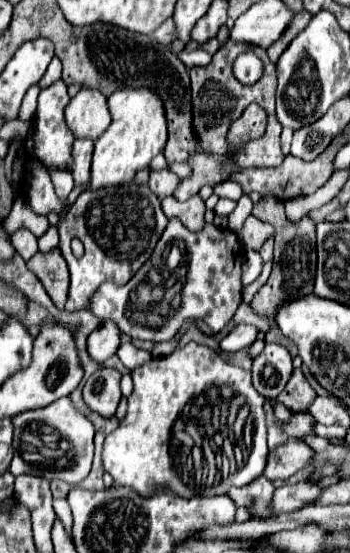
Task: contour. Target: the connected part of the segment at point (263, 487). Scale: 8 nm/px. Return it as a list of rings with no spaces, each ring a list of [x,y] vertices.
[[[263,475],[245,487],[231,487],[227,495],[235,501],[237,507],[247,507],[251,517],[269,519],[273,517],[271,501],[273,501],[275,485],[267,481]]]

